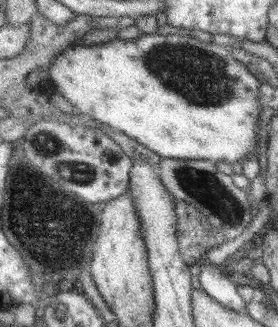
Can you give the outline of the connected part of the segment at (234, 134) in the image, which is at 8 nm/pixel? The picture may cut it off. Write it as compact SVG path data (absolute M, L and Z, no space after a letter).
M160 32L154 34L139 35L134 40L113 40L112 42L99 44L79 44L79 41L65 51L58 53L56 61L52 63L49 70L49 81L53 83L55 91L68 98L75 108L82 114L96 118L102 124L108 124L116 130L122 131L134 140L140 142L150 150L160 154L162 158L175 158L184 160L207 160L212 162L234 162L243 163L250 155L258 157L258 122L260 122L260 87L259 77L229 51L228 46L202 42L198 38L189 35L169 34L162 35Z

